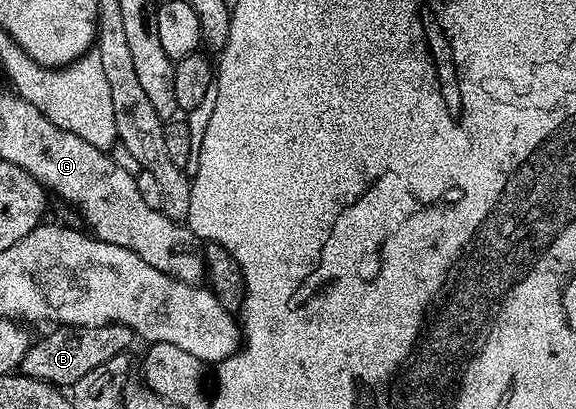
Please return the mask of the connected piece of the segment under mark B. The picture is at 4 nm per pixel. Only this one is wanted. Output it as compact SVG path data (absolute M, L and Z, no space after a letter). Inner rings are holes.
M104 324L103 326L57 326L50 336L42 340L34 339L30 343L27 354L23 354L19 365L20 375L30 376L48 384L55 384L58 388L68 389L79 378L83 378L95 366L103 366L110 358L124 356L130 350L135 333L125 324Z

